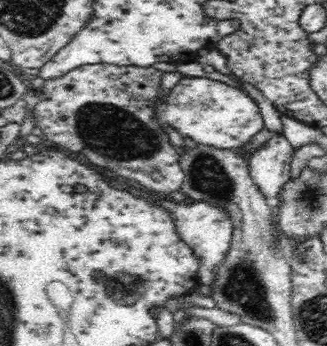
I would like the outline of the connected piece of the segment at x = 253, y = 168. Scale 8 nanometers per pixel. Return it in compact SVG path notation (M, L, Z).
M274 133L262 148L248 158L248 173L270 203L278 200L283 186L290 179L290 163L294 152L284 135Z

